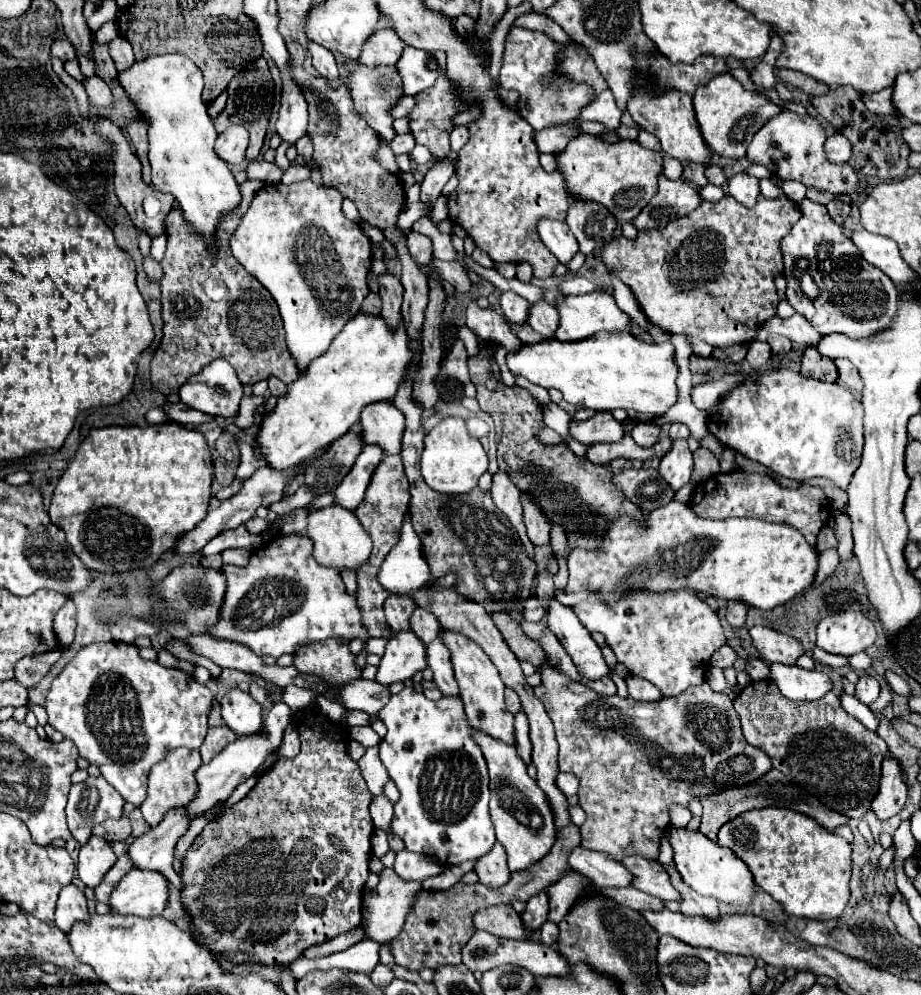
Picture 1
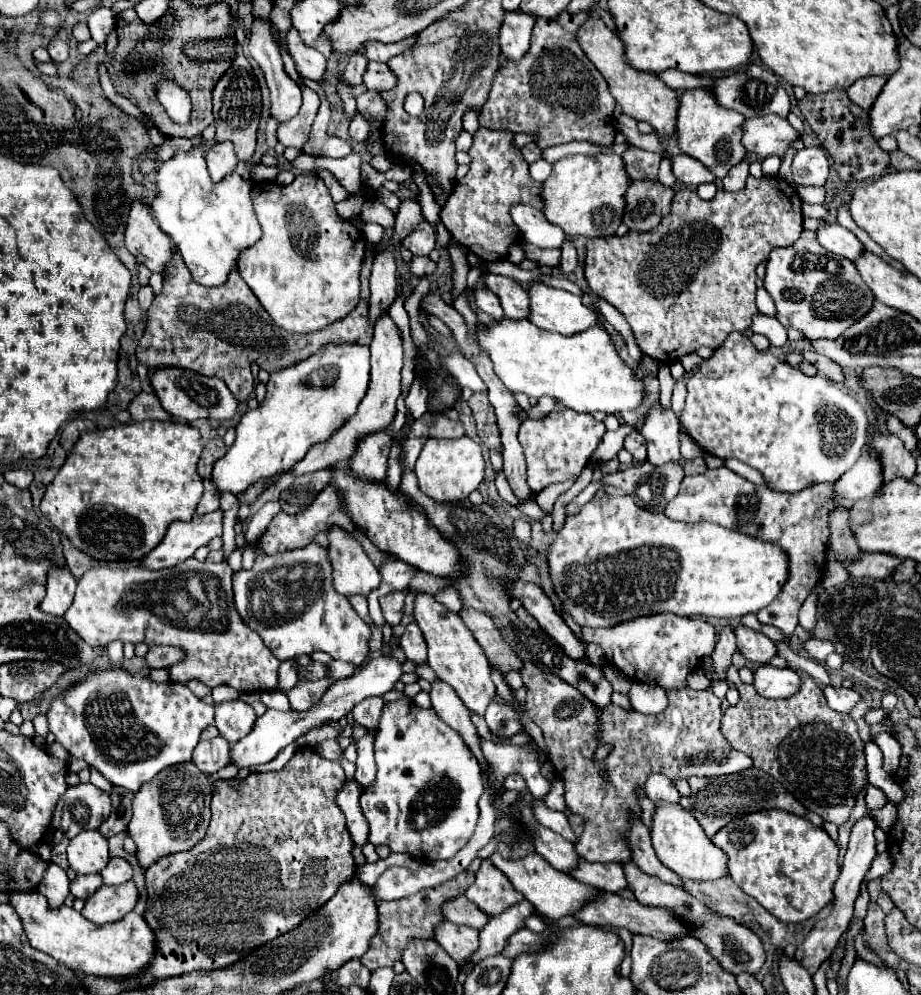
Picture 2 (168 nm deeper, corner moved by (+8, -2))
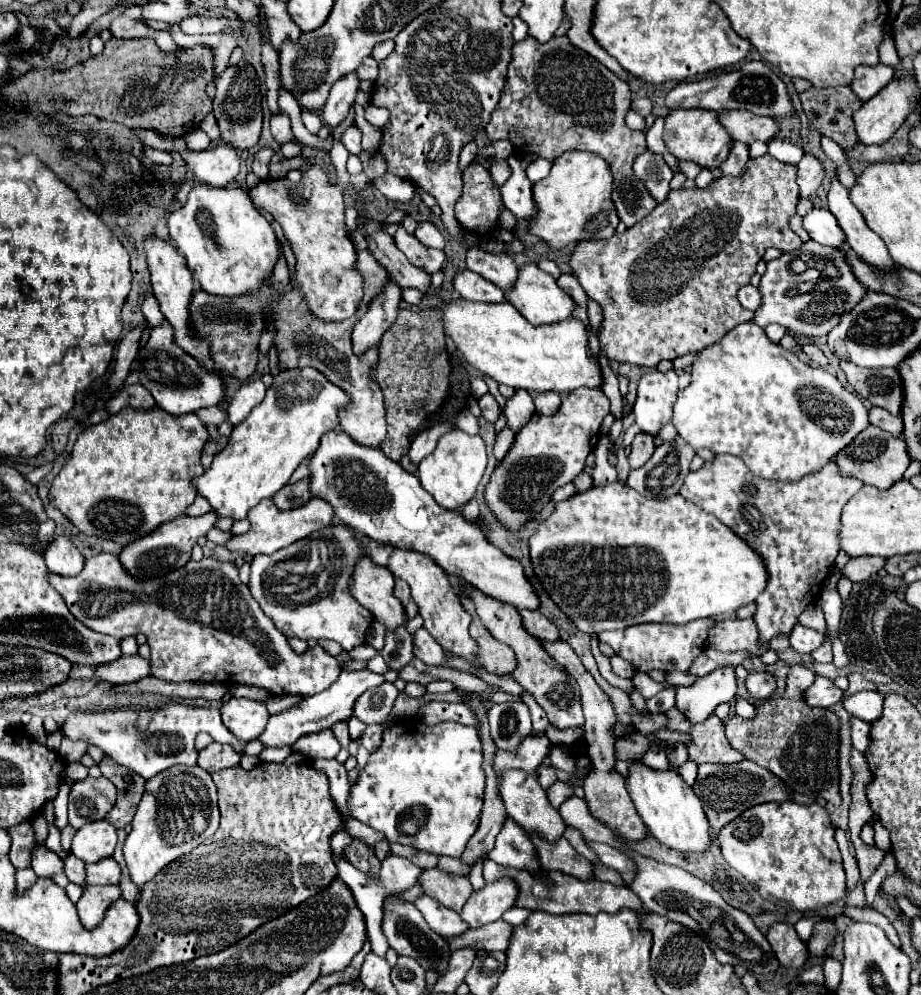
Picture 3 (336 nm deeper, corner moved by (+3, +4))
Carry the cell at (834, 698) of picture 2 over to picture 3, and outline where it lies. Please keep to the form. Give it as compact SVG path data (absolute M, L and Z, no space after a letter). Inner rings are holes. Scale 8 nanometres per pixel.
M816 677L814 683L802 693L806 705L810 707L830 707L838 701L842 701L844 693L826 677Z

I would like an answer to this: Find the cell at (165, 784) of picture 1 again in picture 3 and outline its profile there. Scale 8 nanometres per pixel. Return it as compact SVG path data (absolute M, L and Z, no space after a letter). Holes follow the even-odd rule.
M198 765L186 773L172 767L148 779L146 791L132 821L132 831L128 833L122 849L132 883L142 887L170 861L204 843L216 833L218 821L220 813L216 803L216 785Z

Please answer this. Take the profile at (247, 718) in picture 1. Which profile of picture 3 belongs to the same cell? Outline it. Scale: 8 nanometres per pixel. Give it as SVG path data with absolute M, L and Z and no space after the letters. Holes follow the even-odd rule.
M232 697L222 705L222 723L244 743L260 737L268 723L266 705L252 699L236 699Z

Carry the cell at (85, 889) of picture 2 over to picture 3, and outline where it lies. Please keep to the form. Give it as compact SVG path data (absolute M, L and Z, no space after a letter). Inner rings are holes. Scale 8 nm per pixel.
M68 853L64 857L64 873L66 877L76 883L76 885L84 885L84 861L80 861L78 857L74 857L72 853Z

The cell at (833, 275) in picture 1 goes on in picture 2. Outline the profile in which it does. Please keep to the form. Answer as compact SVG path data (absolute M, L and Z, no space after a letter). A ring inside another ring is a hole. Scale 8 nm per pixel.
M805 229L789 247L777 247L767 261L765 289L777 307L777 319L785 327L799 329L807 339L835 339L873 307L873 293L861 279L855 263L827 253L817 241L817 231Z

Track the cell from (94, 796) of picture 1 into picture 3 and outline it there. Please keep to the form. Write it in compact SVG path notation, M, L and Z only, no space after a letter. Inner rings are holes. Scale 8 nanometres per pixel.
M86 777L82 781L76 781L70 791L68 821L74 829L80 829L90 821L104 819L106 813L112 809L114 801L116 787L108 779Z

